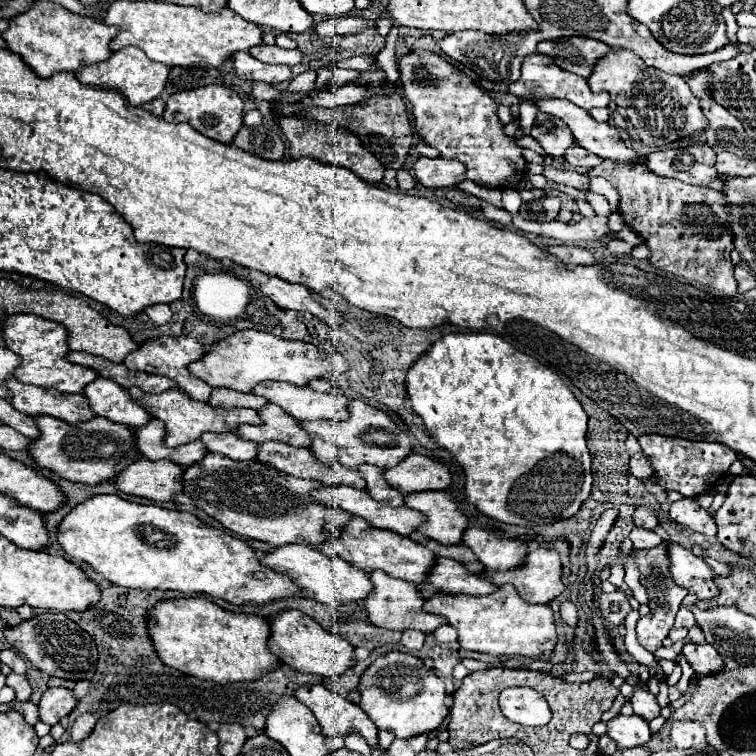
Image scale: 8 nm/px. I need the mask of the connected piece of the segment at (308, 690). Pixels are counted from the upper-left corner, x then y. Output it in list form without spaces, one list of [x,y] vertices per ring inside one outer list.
[[[325,684],[299,686],[295,698],[315,714],[323,734],[347,736],[359,732],[369,746],[377,746],[377,726],[369,716],[357,704],[333,694]]]

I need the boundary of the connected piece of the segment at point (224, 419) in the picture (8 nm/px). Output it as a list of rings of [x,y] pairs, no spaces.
[[[129,388],[127,392],[153,418],[163,420],[163,424],[165,424],[165,444],[169,444],[169,446],[181,446],[181,444],[193,442],[203,432],[231,432],[235,428],[235,424],[237,426],[239,424],[259,424],[259,416],[257,416],[255,410],[249,410],[249,408],[231,408],[231,410],[219,408],[217,410],[217,408],[205,404],[205,402],[191,400],[179,388],[171,388],[171,390],[165,390],[165,392],[155,394],[155,396],[153,394],[145,394],[139,388]]]

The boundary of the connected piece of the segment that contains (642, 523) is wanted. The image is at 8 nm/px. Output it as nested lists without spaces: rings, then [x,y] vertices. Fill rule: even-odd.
[[[637,506],[635,508],[635,514],[633,514],[633,524],[637,528],[645,528],[645,530],[655,530],[657,526],[657,518],[655,518],[655,512],[647,506]]]

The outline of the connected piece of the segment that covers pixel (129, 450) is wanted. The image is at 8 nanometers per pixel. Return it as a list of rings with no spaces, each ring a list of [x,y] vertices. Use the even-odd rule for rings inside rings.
[[[35,416],[35,422],[39,428],[39,438],[31,440],[31,448],[27,448],[29,456],[41,468],[55,472],[69,482],[99,484],[113,480],[123,468],[141,458],[133,430],[107,418],[95,416],[87,422],[69,424],[53,416]]]

